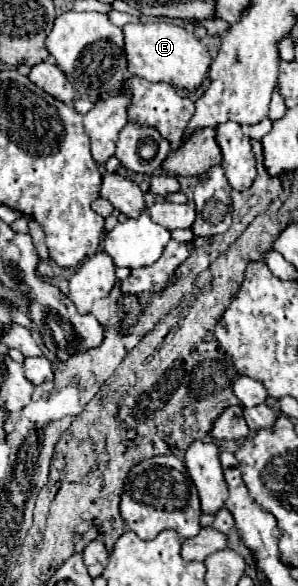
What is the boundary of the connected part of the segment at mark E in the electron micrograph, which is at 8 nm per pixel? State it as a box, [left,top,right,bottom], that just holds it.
[122,20,212,90]

